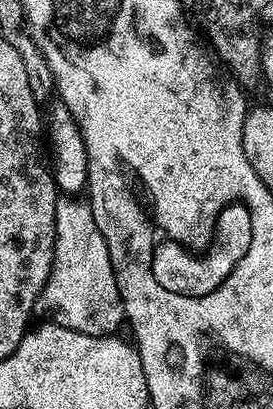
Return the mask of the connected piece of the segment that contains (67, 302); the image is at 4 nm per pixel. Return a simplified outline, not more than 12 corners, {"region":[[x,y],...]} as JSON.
{"region":[[61,196],[39,299],[89,336],[125,322],[107,240],[88,201]]}

